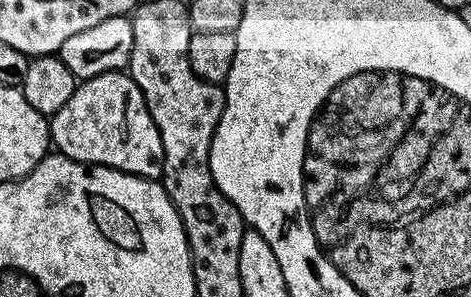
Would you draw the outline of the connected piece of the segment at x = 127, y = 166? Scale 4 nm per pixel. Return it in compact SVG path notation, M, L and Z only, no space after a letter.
M111 70L101 76L84 78L78 83L65 103L49 122L51 140L54 149L78 162L93 166L108 166L126 174L135 174L139 178L159 180L163 177L163 145L157 132L157 124L153 124L153 116L149 116L149 108L141 96L141 88L132 80L130 73Z

